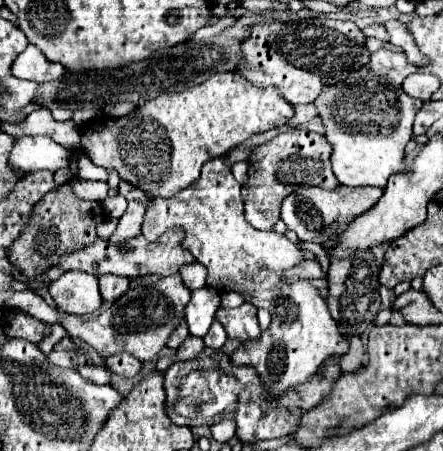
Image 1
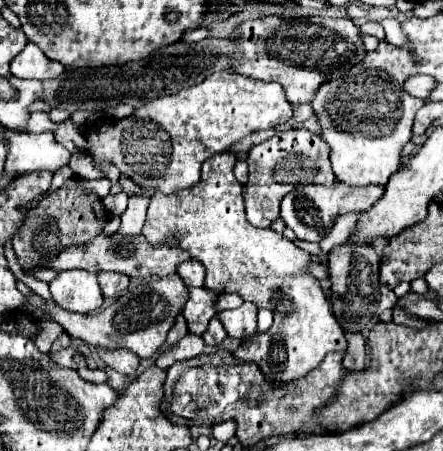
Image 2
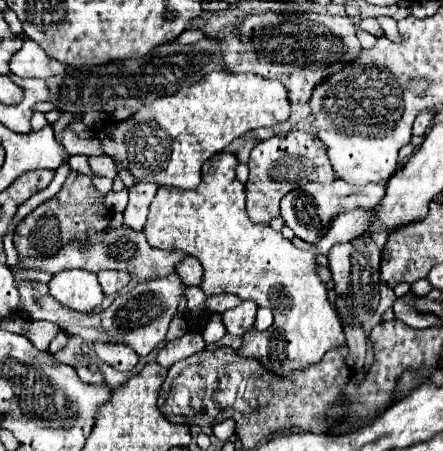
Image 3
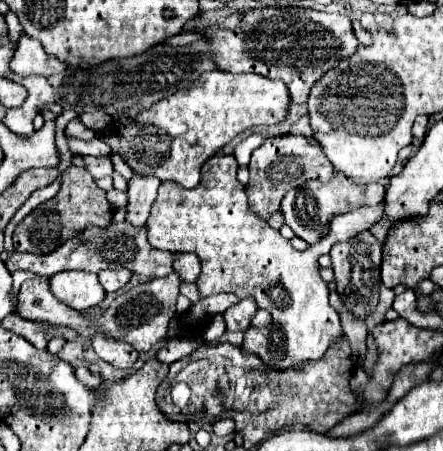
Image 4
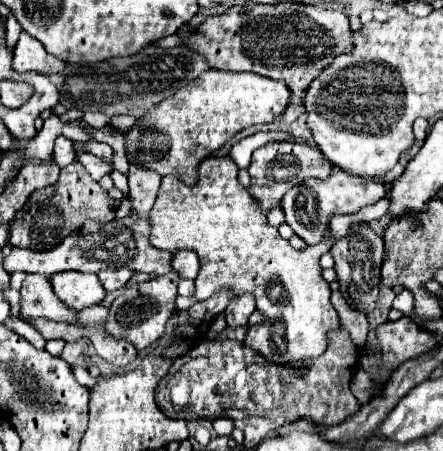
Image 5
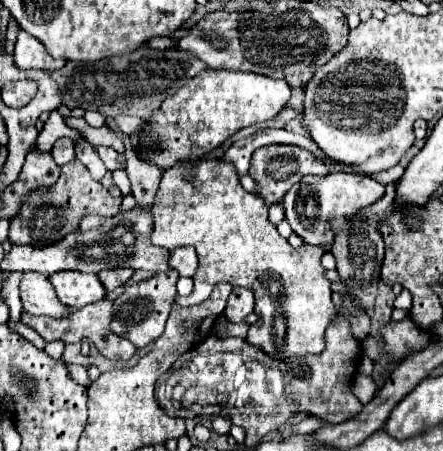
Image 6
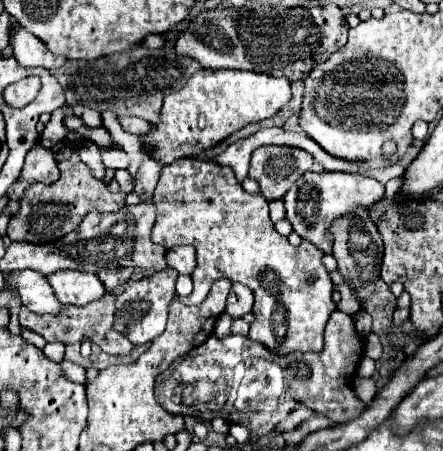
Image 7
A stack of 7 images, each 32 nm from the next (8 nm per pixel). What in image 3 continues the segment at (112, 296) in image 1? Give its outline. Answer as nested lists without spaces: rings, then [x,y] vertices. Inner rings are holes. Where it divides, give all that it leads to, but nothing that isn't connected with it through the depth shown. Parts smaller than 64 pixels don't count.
[[[104,270],[104,272],[98,272],[98,282],[100,282],[104,294],[114,294],[130,282],[130,276],[128,276],[128,272]]]

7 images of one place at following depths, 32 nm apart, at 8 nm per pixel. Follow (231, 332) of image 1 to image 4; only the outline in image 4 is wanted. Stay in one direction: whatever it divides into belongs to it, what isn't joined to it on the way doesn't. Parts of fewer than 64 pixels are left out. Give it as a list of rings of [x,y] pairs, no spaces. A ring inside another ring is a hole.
[[[242,298],[238,304],[234,304],[232,308],[228,308],[228,312],[224,312],[224,320],[228,330],[246,330],[250,326],[250,318],[256,312],[256,302],[252,298]]]

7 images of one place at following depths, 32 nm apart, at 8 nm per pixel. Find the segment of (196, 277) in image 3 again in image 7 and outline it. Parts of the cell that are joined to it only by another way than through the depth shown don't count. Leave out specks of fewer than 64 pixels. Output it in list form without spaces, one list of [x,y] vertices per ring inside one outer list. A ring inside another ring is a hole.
[[[176,246],[166,252],[166,264],[180,274],[192,274],[196,268],[196,254],[192,246]]]

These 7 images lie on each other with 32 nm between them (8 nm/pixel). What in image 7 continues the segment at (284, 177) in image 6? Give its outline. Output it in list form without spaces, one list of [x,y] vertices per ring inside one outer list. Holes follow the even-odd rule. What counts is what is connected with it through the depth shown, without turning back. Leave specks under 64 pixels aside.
[[[260,146],[252,152],[250,178],[260,184],[266,200],[282,198],[306,170],[324,170],[306,150],[288,146]]]

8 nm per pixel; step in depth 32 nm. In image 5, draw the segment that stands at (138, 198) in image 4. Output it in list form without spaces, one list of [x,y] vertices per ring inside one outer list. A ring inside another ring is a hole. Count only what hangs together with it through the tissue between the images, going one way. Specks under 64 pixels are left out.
[[[130,162],[130,170],[128,170],[128,184],[130,184],[130,198],[134,202],[132,210],[138,212],[138,216],[148,216],[154,200],[156,200],[156,192],[160,186],[162,176],[158,172],[152,172],[150,168],[140,168],[138,164]]]

